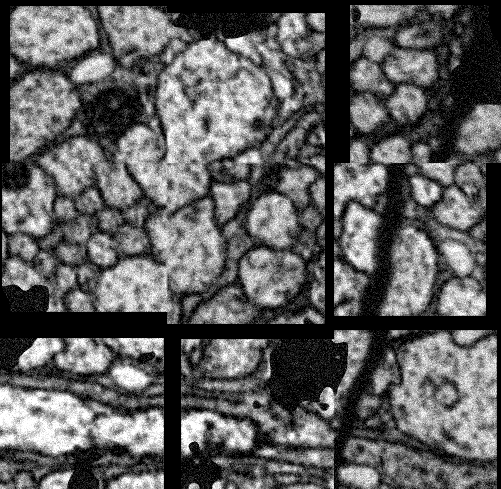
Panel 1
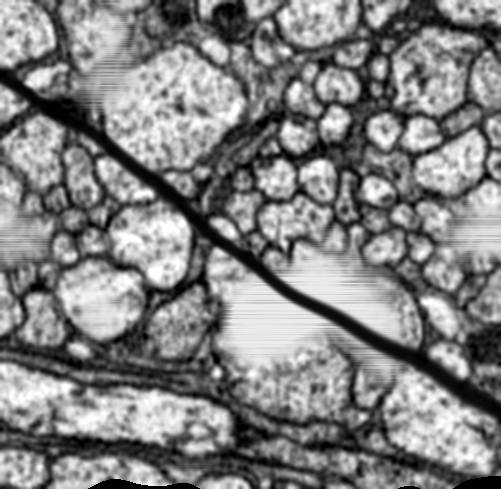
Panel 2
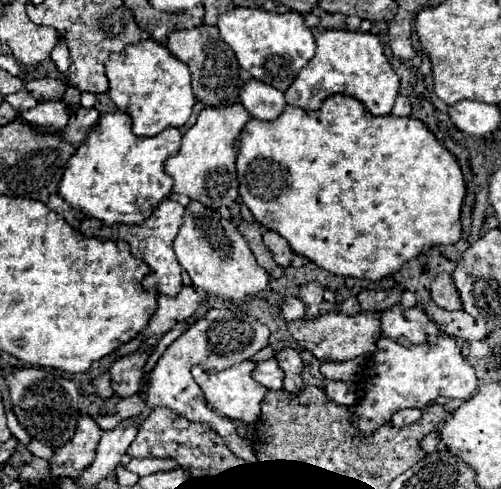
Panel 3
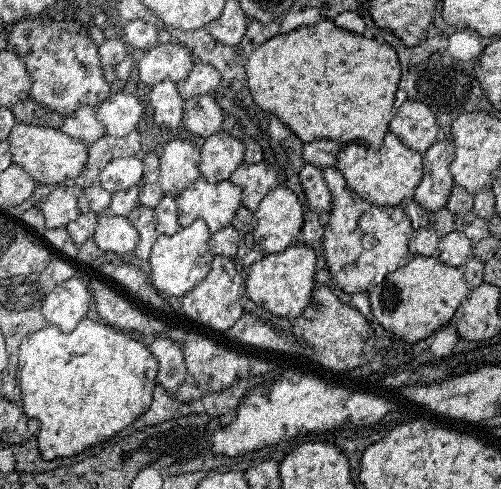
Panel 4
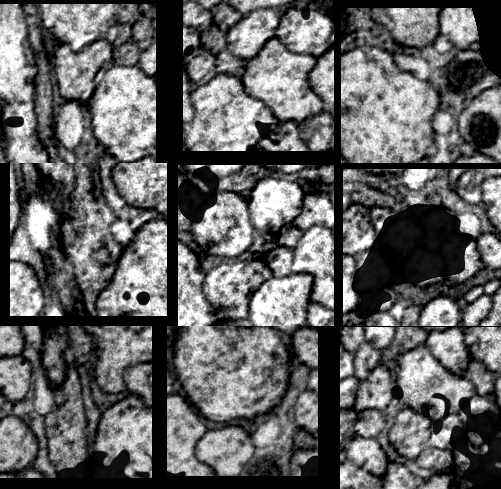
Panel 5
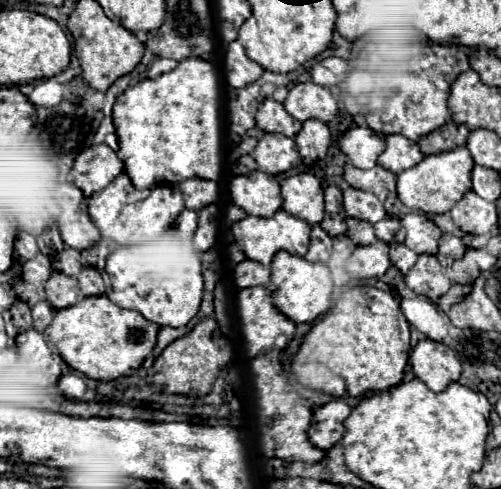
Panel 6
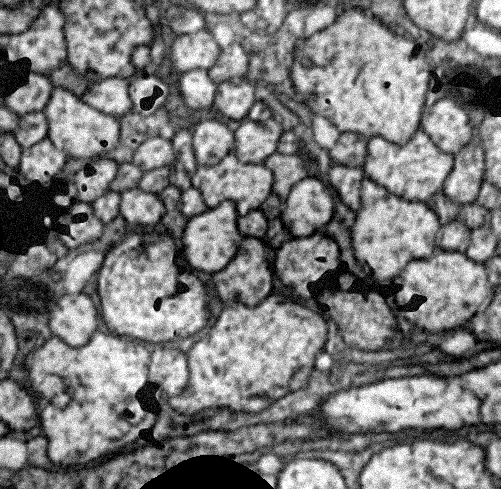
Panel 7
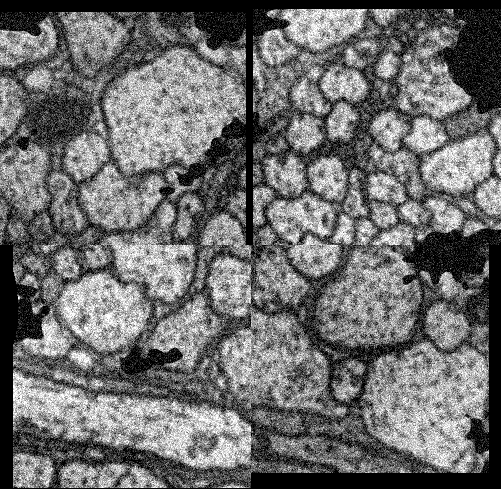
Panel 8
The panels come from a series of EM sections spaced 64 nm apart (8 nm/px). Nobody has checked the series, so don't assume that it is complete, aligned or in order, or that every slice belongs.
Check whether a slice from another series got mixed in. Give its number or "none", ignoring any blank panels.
3

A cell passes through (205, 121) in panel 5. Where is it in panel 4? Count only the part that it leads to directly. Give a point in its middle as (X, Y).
(362, 244)

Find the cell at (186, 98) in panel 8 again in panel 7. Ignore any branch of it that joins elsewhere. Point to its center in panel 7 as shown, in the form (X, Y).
(365, 81)

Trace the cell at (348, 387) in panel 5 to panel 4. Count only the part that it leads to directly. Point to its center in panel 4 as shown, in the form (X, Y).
(83, 228)

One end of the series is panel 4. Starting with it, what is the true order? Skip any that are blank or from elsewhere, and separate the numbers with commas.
4, 6, 8, 2, 7, 1, 5

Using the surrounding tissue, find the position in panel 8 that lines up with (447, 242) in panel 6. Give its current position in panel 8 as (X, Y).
(471, 225)

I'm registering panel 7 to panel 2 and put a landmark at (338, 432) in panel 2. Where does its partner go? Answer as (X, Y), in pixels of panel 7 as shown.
(200, 416)

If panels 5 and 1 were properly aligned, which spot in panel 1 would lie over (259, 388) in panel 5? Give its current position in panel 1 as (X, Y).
(414, 253)

